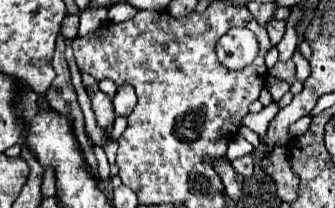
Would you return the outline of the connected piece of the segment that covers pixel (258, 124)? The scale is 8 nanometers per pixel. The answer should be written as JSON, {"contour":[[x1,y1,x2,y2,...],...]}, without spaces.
{"contour":[[273,101,272,105,264,107,264,109,258,111,258,113,246,113,244,119,242,119,242,125,250,127,252,131,256,131,256,133,260,135,260,143,264,145,264,133,266,133,266,127,268,127,268,123,274,119,276,113,278,113,278,103]]}

